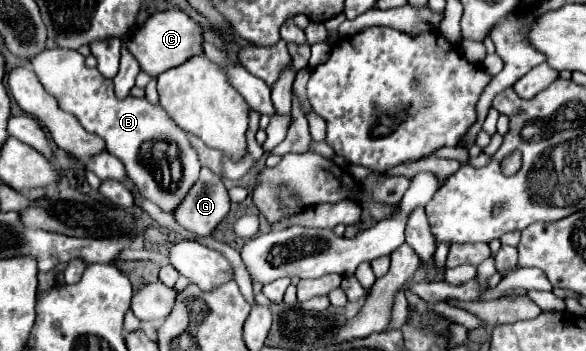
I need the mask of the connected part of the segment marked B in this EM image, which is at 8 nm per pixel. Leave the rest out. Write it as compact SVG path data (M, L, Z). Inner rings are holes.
M56 48L56 50L44 50L36 60L30 60L32 70L38 74L44 88L58 100L58 106L78 118L78 122L84 126L84 130L98 134L106 142L106 150L122 160L126 166L126 174L132 178L140 194L152 202L156 202L162 210L172 212L176 204L188 194L188 188L198 180L200 162L196 150L188 142L188 132L184 132L162 106L150 104L146 98L134 98L126 96L124 100L116 98L112 80L104 78L96 68L88 68L84 64L84 56L76 50ZM148 140L166 140L178 144L180 150L180 162L182 162L182 180L174 190L162 188L149 167L142 165L140 159L140 146Z

